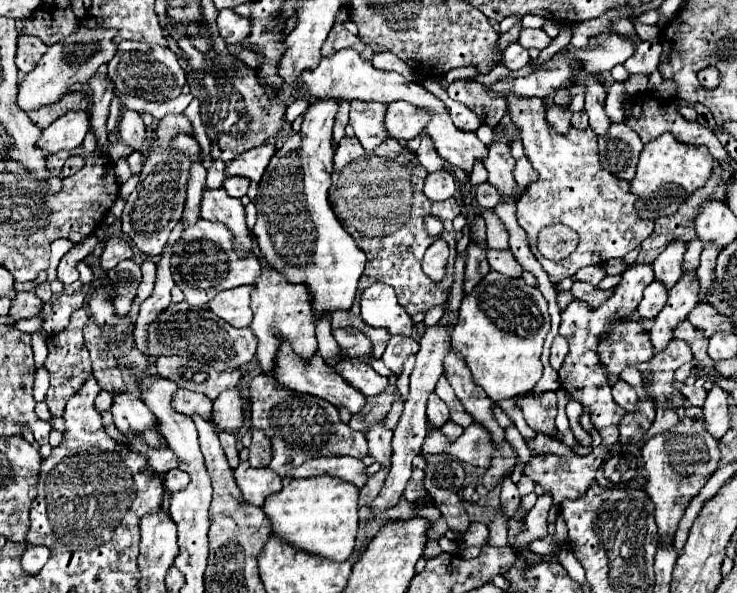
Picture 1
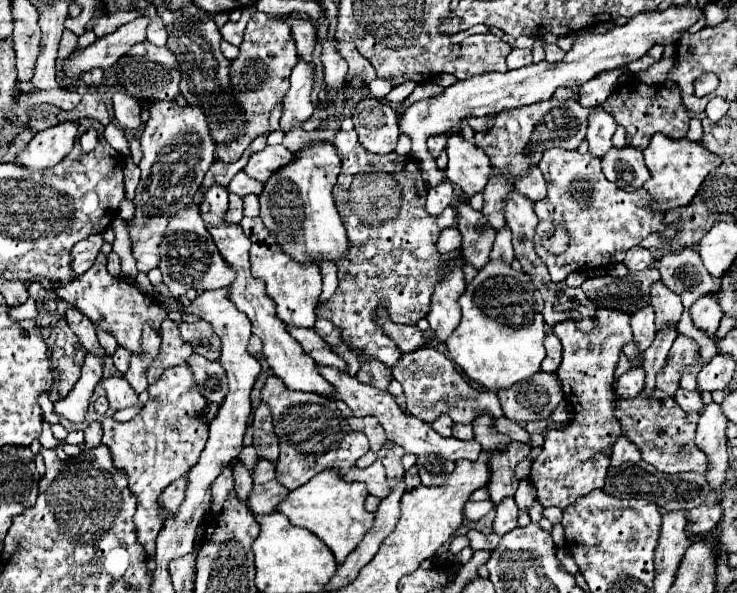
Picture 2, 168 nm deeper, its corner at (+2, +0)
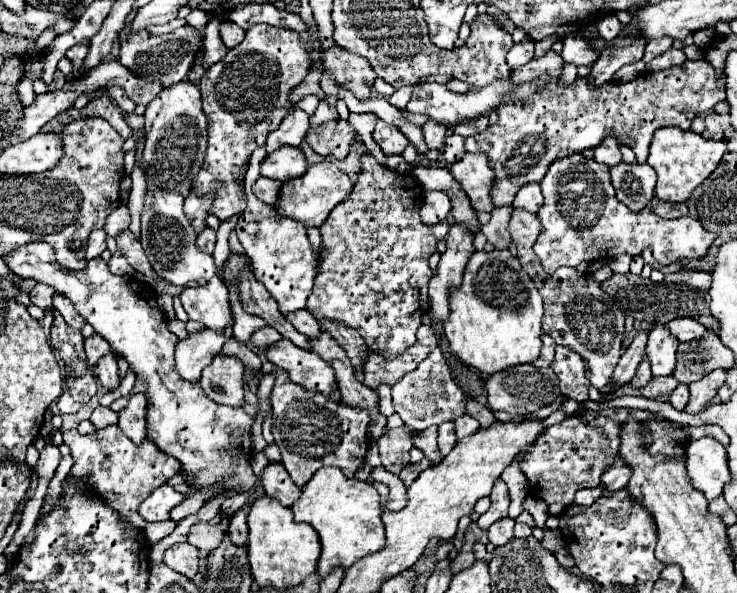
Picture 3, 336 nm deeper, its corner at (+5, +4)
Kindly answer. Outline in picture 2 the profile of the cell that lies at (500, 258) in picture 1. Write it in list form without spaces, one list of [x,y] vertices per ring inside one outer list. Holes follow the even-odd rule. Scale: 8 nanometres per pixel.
[[[505,225],[503,229],[497,231],[497,237],[495,237],[495,243],[493,243],[493,249],[491,249],[491,259],[497,261],[497,259],[503,259],[507,263],[513,261],[513,247],[511,247],[511,231],[509,227]]]

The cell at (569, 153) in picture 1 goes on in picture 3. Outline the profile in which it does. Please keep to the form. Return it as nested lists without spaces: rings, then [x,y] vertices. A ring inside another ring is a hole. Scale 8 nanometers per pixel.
[[[570,155],[570,157],[564,157],[564,159],[558,159],[558,161],[550,163],[550,169],[546,171],[546,177],[542,179],[542,193],[544,193],[544,205],[542,205],[542,209],[538,211],[538,219],[540,219],[540,223],[542,223],[542,233],[538,235],[538,241],[536,241],[536,245],[534,245],[534,253],[536,253],[536,255],[538,255],[538,259],[542,261],[542,267],[544,267],[544,271],[546,271],[546,273],[554,273],[554,271],[556,271],[558,267],[562,267],[562,265],[578,267],[580,263],[594,263],[594,261],[598,261],[598,259],[614,259],[616,255],[622,255],[622,253],[628,253],[628,255],[640,255],[640,253],[642,253],[642,249],[646,249],[646,247],[650,247],[650,249],[652,249],[654,259],[656,259],[658,263],[668,265],[668,263],[676,263],[676,261],[682,261],[682,259],[704,257],[704,255],[706,255],[706,249],[712,245],[712,241],[714,241],[714,237],[716,237],[714,233],[706,231],[706,229],[704,229],[696,219],[692,219],[692,217],[662,219],[662,217],[658,217],[658,215],[652,211],[652,207],[650,207],[650,205],[646,205],[646,209],[642,209],[642,213],[634,213],[634,211],[626,209],[626,205],[618,203],[618,199],[616,199],[614,187],[612,187],[612,183],[610,183],[608,165],[600,165],[600,163],[596,163],[594,159],[586,159],[584,155]],[[574,181],[582,181],[582,195],[580,195],[580,193],[572,193],[572,191],[568,191],[568,189],[566,189],[566,187],[568,187],[570,183],[574,183]]]

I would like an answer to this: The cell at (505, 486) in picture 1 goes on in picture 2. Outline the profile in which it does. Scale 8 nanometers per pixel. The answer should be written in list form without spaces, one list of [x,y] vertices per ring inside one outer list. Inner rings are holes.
[[[507,497],[499,507],[497,507],[497,517],[493,521],[493,531],[497,535],[505,535],[517,527],[517,517],[519,509],[511,497]]]

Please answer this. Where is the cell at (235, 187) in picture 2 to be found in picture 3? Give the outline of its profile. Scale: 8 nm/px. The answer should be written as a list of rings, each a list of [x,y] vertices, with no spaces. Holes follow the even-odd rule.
[[[258,177],[258,181],[252,185],[252,191],[260,201],[274,205],[280,187],[282,187],[280,181],[274,181],[274,179],[268,179],[268,177]]]

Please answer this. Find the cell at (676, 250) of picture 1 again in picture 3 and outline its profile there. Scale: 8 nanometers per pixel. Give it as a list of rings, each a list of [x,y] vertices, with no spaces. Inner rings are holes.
[[[654,323],[646,345],[646,357],[652,365],[654,377],[672,375],[676,367],[676,347],[678,347],[678,339],[670,337],[670,331],[666,329],[666,325]]]

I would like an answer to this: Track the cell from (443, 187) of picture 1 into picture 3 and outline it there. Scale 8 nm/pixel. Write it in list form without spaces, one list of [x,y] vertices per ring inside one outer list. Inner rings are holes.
[[[428,191],[420,209],[422,223],[426,225],[440,223],[442,219],[448,217],[448,213],[450,213],[450,197],[440,191]]]

